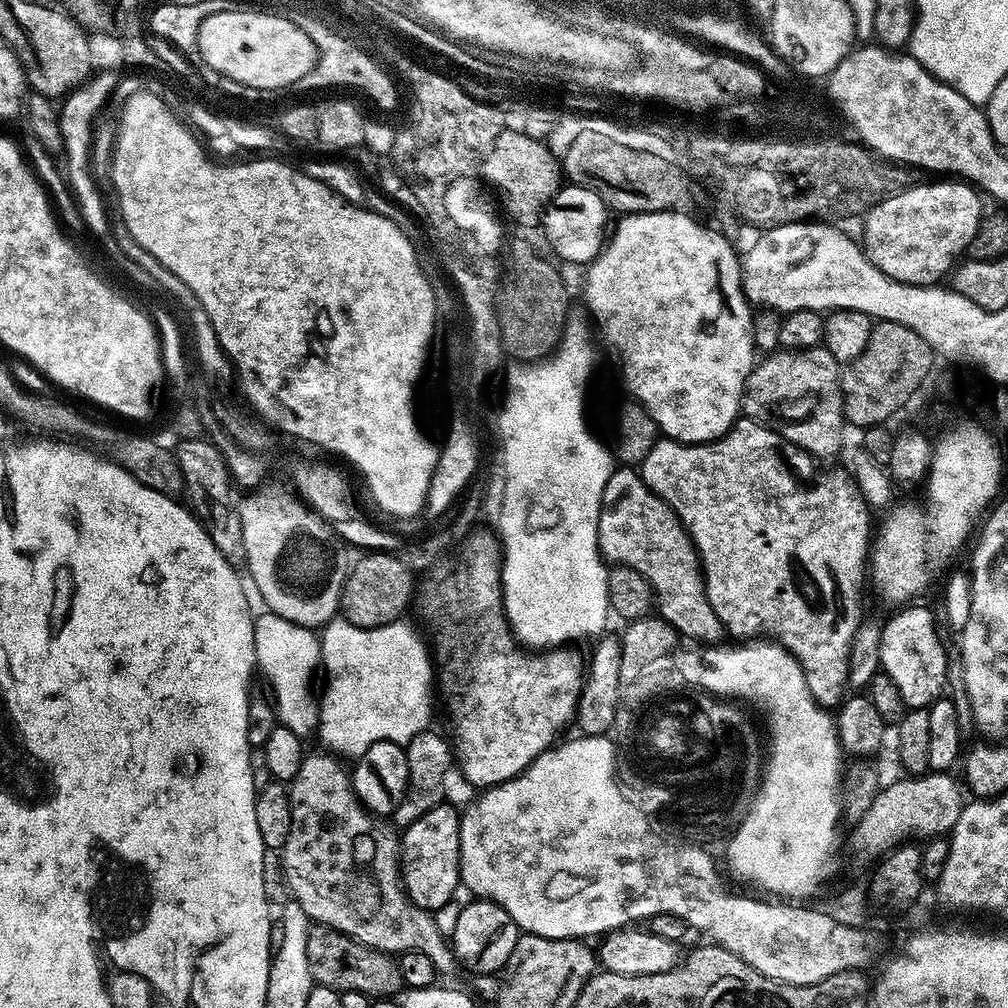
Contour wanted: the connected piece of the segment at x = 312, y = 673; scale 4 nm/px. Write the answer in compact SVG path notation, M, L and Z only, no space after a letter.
M267 610L261 613L261 616L259 613L255 617L254 626L254 650L259 675L264 675L272 687L271 699L278 723L286 726L286 730L294 730L294 734L301 738L308 738L320 726L320 701L316 684L316 672L318 676L322 664L320 637L313 629L298 626L278 614Z

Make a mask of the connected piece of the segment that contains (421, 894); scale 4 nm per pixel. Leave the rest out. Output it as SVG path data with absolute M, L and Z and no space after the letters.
M451 803L440 804L434 810L422 814L418 822L414 822L409 828L403 829L402 843L400 846L400 871L404 881L404 888L420 908L434 913L450 902L457 895L456 888L461 887L460 882L460 812L452 809Z

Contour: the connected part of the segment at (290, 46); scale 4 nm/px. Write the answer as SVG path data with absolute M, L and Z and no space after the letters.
M237 12L214 14L202 22L195 51L213 68L217 77L232 81L244 90L284 90L309 74L317 60L316 46L283 14Z

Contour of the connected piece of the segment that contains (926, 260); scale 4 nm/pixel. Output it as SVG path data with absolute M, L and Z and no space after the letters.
M960 178L933 180L936 180L933 184L913 183L904 191L886 198L882 203L874 204L867 219L867 231L862 235L862 247L870 262L874 262L878 270L882 270L887 276L903 284L939 285L943 281L940 279L944 275L947 277L953 271L957 263L956 256L963 257L967 253L986 212L986 209L980 205L981 193L971 183Z

